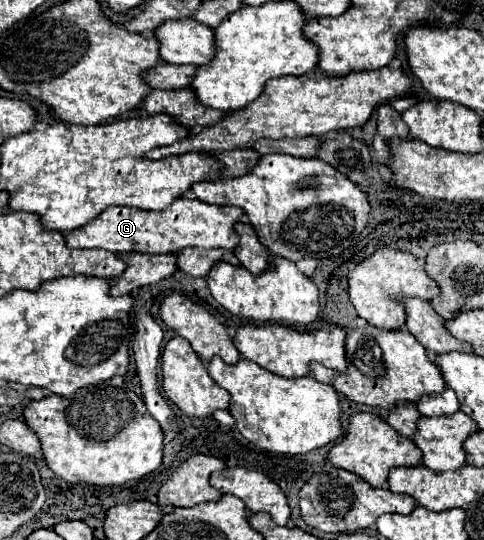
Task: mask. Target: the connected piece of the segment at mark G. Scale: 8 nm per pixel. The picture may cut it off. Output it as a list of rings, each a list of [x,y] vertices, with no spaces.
[[[177,198],[169,208],[161,212],[109,206],[89,224],[71,230],[63,236],[69,248],[103,248],[115,254],[175,254],[187,246],[233,250],[239,242],[239,236],[233,226],[239,222],[241,216],[243,210],[237,206],[213,206],[199,200]]]

